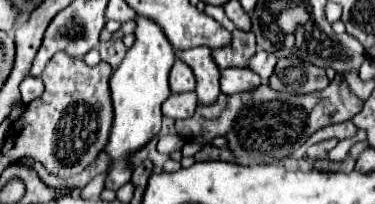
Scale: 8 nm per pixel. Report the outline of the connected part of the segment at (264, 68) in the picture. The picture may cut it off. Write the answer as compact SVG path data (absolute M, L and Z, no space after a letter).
M262 49L250 59L250 69L252 71L256 71L260 77L262 77L262 81L268 81L268 77L272 75L272 71L274 71L274 67L276 67L276 57L272 57L272 53L264 53Z

